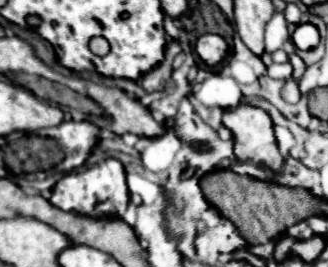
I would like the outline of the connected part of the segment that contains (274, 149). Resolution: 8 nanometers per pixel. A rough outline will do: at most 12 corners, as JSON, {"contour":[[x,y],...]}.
{"contour":[[224,110],[240,162],[282,170],[284,156],[266,110]]}

